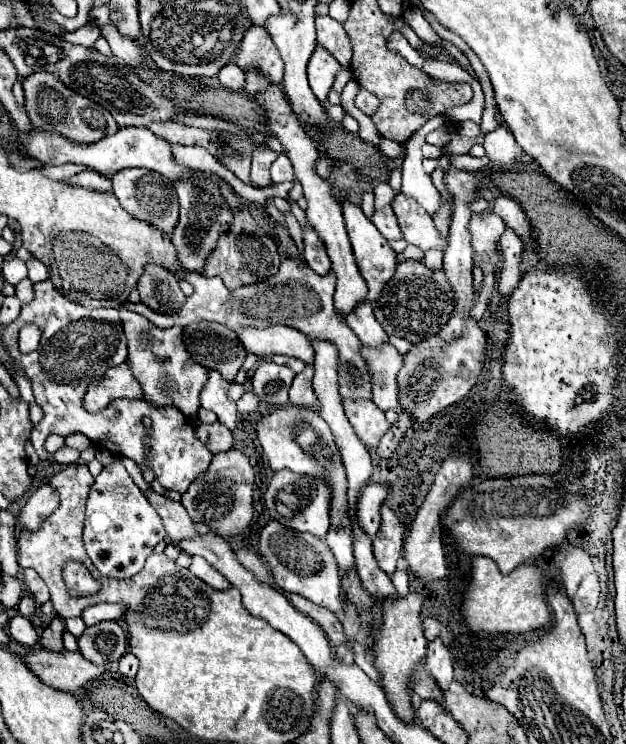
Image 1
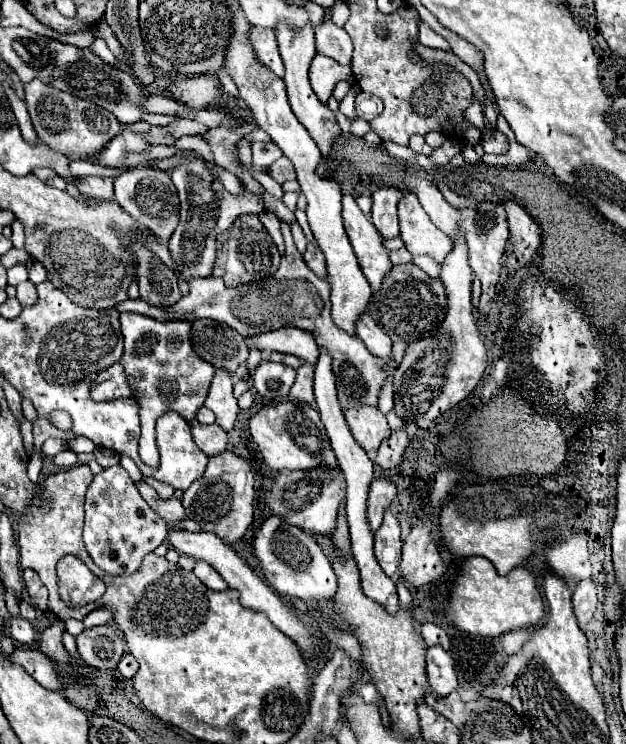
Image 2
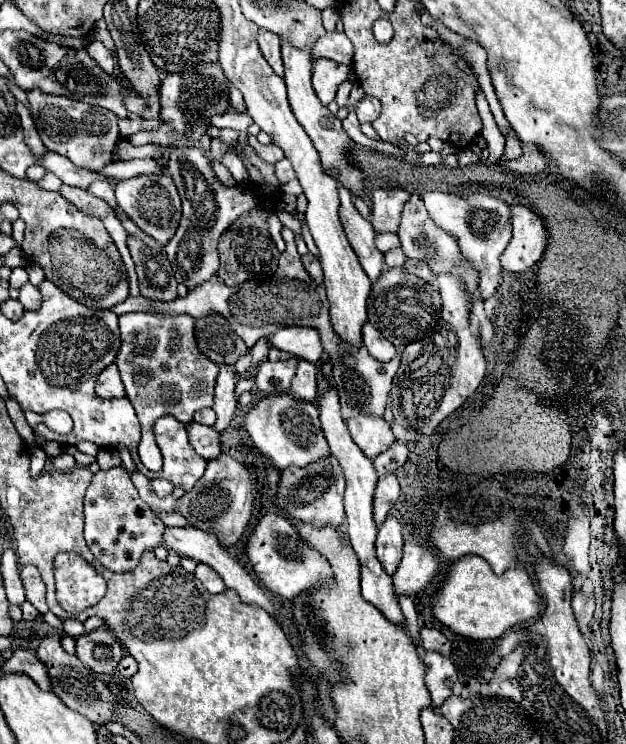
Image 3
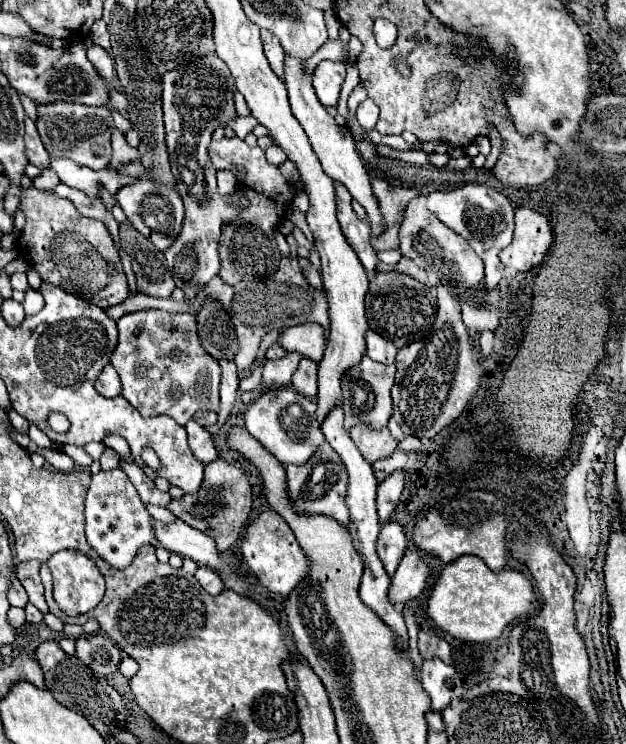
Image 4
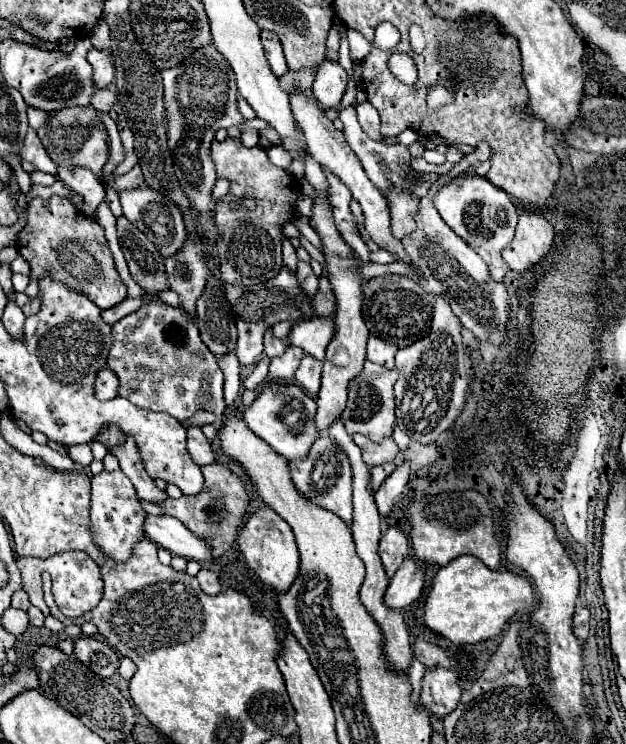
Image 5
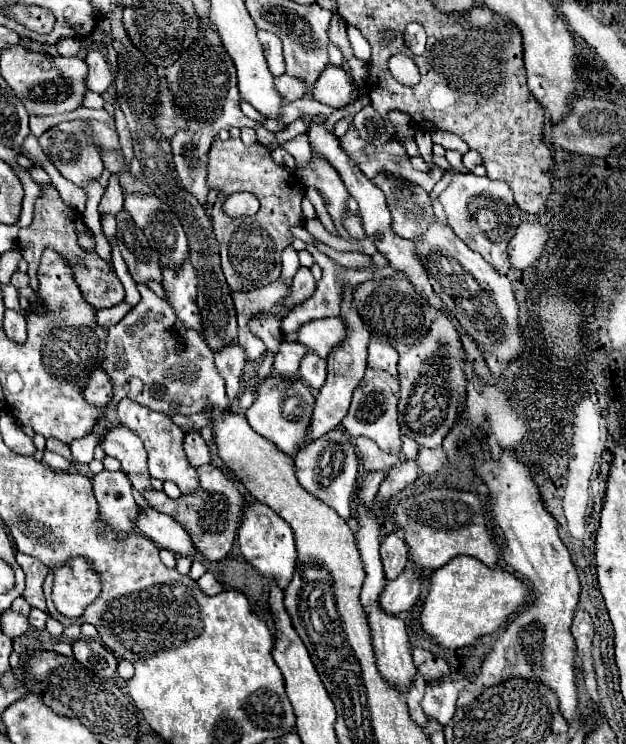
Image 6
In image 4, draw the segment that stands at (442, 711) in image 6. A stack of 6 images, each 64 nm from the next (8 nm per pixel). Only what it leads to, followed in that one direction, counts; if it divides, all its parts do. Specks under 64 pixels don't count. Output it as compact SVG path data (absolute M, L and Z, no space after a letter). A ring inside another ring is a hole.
M440 658L424 660L420 672L420 684L432 700L432 710L442 712L454 698L462 696L462 680L454 666L444 664Z

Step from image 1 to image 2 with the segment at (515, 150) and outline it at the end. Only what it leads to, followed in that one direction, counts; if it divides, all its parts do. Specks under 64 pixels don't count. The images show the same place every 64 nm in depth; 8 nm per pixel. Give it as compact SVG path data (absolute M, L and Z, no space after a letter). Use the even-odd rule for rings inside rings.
M493 132L490 135L483 135L481 145L484 152L492 154L504 154L508 150L508 140L502 132Z

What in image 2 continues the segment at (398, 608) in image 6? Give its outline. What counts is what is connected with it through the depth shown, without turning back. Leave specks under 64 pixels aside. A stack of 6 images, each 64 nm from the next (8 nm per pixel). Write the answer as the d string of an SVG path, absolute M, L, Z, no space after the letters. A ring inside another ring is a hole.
M430 520L420 522L406 536L400 560L400 578L408 588L420 588L434 582L444 572L444 562L432 534Z

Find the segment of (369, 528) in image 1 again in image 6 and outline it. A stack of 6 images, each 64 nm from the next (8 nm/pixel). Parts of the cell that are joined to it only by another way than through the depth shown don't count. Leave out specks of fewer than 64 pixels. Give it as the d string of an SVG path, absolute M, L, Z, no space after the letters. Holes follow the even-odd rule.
M408 460L396 468L392 468L388 472L388 476L384 478L384 482L380 484L380 490L378 490L378 500L388 500L392 494L404 490L408 484L416 482L418 478L418 464L416 460Z

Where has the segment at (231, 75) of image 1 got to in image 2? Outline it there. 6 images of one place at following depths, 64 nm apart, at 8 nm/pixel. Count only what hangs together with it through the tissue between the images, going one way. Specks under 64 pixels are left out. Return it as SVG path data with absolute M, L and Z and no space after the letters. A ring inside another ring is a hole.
M220 68L216 74L218 74L220 82L222 82L222 90L224 90L230 98L238 98L238 88L236 88L236 84L232 82L232 78L228 78L228 72Z

